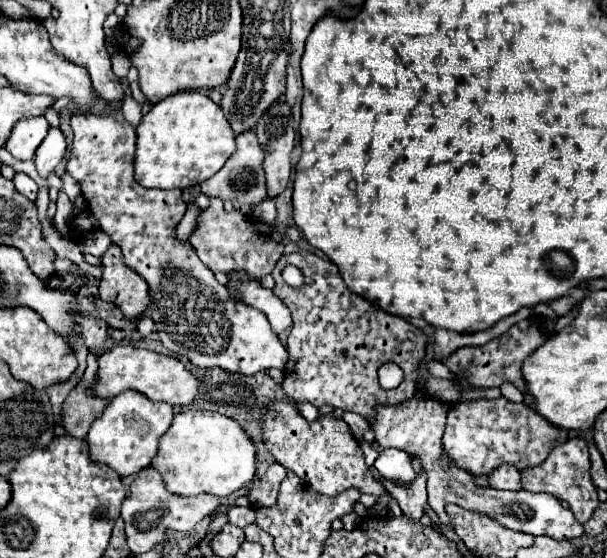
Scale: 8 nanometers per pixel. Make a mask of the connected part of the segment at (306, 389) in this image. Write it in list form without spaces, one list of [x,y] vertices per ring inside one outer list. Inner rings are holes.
[[[311,252],[285,254],[271,276],[275,278],[273,294],[285,302],[293,316],[293,328],[287,340],[289,362],[283,382],[289,400],[311,402],[315,408],[329,404],[361,416],[373,416],[373,406],[379,402],[399,404],[415,396],[417,368],[425,356],[427,344],[421,330],[399,316],[383,312],[369,300],[353,296],[337,266]],[[289,264],[303,272],[301,288],[291,288],[281,276],[281,270]],[[387,362],[397,364],[405,374],[403,382],[393,390],[383,390],[377,380],[377,370]]]

